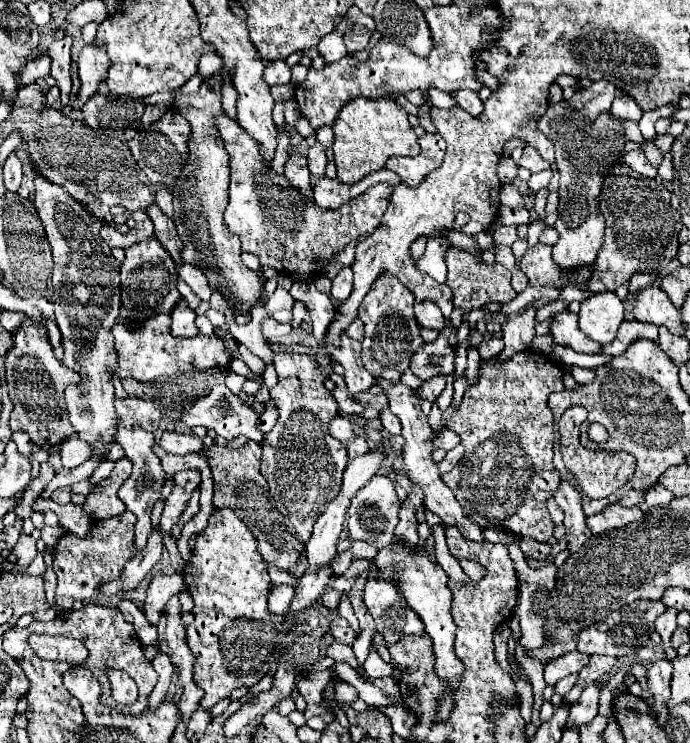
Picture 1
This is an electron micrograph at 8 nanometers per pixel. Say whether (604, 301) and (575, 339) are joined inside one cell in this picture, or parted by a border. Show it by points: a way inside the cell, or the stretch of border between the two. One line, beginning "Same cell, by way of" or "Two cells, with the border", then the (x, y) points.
Two cells, with the border (578, 314), (578, 323), (580, 329), (589, 338), (591, 338), (591, 340), (594, 340), (595, 342), (598, 342), (602, 345)

